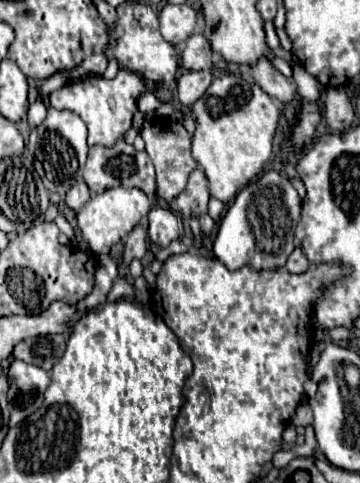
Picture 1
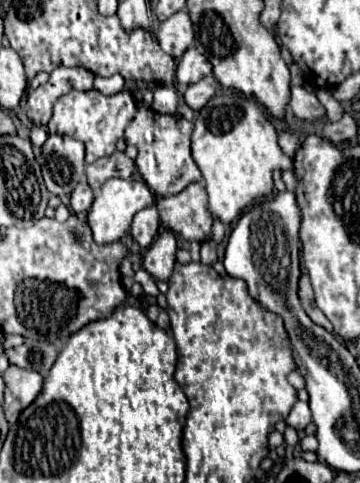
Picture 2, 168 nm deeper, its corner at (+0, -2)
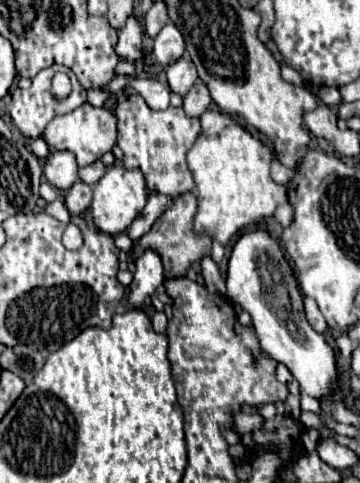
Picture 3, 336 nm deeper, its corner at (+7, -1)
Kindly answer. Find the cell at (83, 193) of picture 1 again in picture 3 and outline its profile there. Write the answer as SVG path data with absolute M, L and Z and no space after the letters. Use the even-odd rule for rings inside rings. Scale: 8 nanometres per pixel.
M77 180L65 196L65 206L71 214L83 214L91 206L91 198L93 198L93 188Z

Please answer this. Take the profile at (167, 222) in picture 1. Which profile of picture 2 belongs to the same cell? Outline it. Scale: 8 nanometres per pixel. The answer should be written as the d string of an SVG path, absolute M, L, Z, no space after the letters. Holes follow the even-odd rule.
M162 231L142 257L142 267L154 281L168 281L176 263L176 237L172 231Z

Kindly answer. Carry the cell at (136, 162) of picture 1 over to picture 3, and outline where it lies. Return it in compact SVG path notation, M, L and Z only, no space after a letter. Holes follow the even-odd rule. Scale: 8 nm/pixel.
M97 160L97 162L89 164L89 166L79 168L79 178L81 178L85 184L95 186L95 184L101 180L101 176L105 174L105 170L107 170L107 166L105 166L101 160Z

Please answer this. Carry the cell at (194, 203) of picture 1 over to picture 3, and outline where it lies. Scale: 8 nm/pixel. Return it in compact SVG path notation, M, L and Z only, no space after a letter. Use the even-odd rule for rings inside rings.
M185 192L185 194L175 196L173 204L157 218L157 222L153 224L153 228L135 244L133 258L141 256L143 250L151 248L151 250L155 250L161 256L167 278L183 276L193 262L199 262L201 256L205 256L205 254L211 252L211 240L209 240L209 236L201 236L193 228L195 210L197 210L197 198L195 198L193 192Z

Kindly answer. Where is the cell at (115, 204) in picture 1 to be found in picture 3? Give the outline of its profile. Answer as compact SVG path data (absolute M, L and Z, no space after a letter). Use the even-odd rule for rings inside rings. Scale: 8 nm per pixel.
M111 166L107 168L105 176L95 184L93 190L93 202L91 202L91 218L93 224L105 232L105 234L121 234L129 228L129 224L139 216L147 202L147 188L145 178L139 170L127 170L123 166Z

